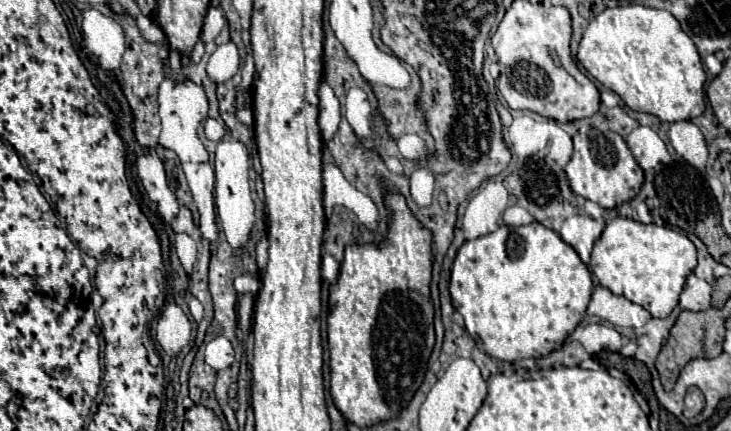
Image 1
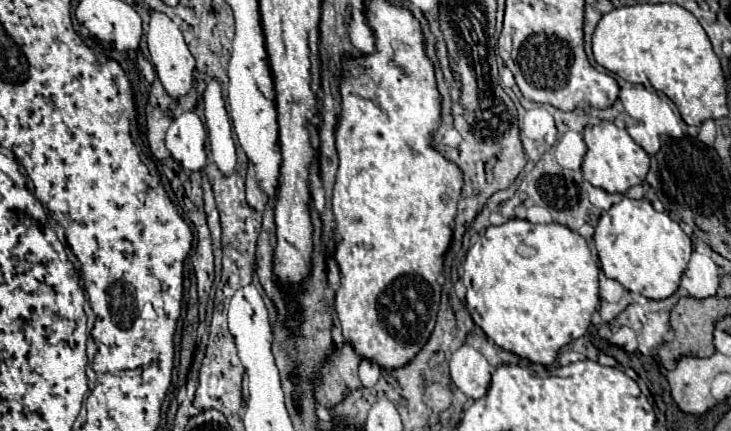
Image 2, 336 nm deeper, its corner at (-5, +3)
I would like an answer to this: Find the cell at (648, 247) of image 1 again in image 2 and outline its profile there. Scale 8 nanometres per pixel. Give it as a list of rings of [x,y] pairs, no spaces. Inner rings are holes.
[[[623,196],[599,218],[595,228],[595,250],[607,278],[617,280],[629,292],[643,294],[651,300],[663,300],[679,288],[693,244],[679,224],[665,212],[657,212],[649,200],[631,200]]]

